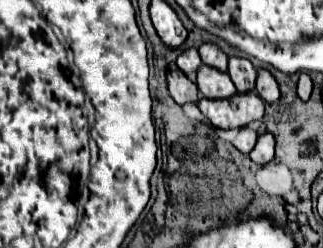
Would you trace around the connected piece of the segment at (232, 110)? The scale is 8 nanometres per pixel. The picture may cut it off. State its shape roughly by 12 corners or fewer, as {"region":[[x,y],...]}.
{"region":[[255,92],[197,106],[215,128],[243,128],[261,120]]}

